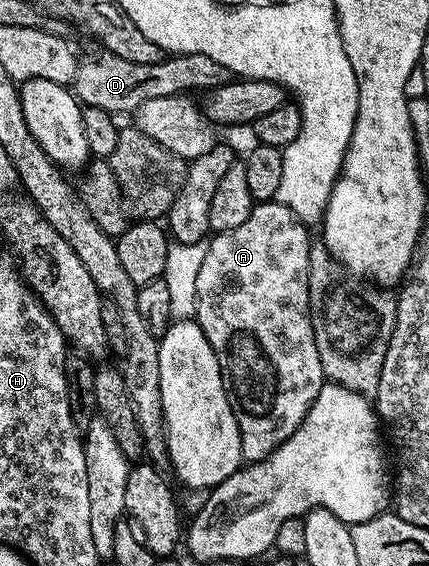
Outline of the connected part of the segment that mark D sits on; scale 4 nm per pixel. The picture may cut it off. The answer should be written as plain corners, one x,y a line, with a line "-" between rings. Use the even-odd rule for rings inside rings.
98,53
80,61
75,73
73,93
84,107
101,108
114,116
134,115
141,108
141,104
145,104
145,100
195,92
191,90
210,92
216,86
224,86
233,78
229,68
217,64
217,60
212,60
209,56
200,54
165,56
157,64
129,64
129,60
121,60
121,56

